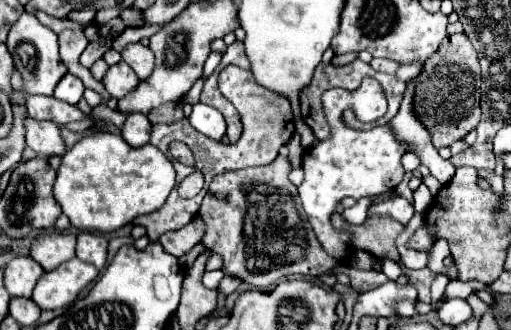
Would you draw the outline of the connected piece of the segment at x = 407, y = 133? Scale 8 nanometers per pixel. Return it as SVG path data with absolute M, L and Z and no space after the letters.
M418 76L408 82L400 112L388 122L388 128L394 132L396 140L400 140L404 146L410 148L410 152L414 152L420 158L420 164L426 166L436 180L440 180L442 184L448 184L448 180L452 180L456 170L448 160L444 160L438 154L438 150L432 144L432 136L428 134L428 128L424 128L424 124L420 124L420 118L416 116L416 112L412 108L416 80L418 80Z

